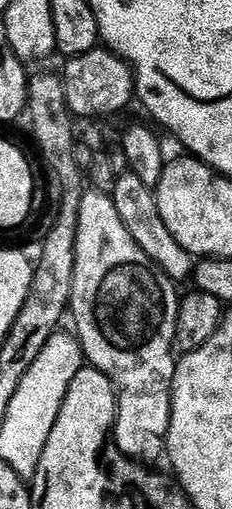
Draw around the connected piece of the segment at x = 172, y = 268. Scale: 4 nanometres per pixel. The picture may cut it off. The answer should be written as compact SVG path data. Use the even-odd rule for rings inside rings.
M132 171L121 173L115 180L113 190L110 190L110 197L116 206L116 212L120 215L120 220L124 226L128 227L128 232L133 240L148 258L157 264L160 269L176 284L181 284L191 279L193 275L194 260L189 252L182 249L178 242L172 237L172 232L165 226L164 220L160 216L157 195L155 191L144 182L140 181Z

